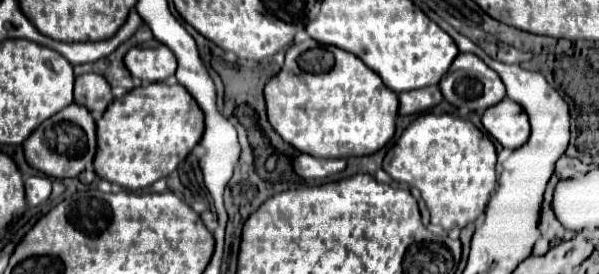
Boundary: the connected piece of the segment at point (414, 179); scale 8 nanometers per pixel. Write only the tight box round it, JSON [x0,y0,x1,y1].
[382,112,496,230]

